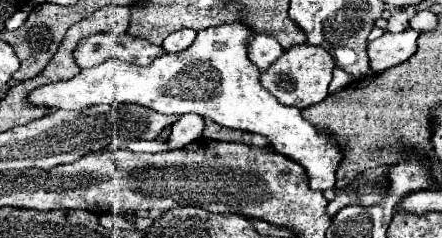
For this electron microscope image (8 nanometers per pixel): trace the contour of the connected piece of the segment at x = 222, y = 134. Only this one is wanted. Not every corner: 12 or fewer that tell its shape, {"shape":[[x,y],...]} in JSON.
{"shape":[[205,119],[205,139],[265,147],[269,141],[217,125]]}

